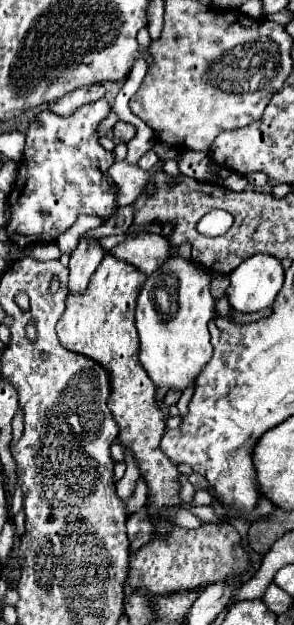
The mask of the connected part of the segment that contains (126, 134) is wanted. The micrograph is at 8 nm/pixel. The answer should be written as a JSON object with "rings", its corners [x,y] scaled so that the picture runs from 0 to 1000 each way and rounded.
{"rings":[[[401,194],[401,197],[388,200],[388,222],[415,226],[415,229],[435,229],[435,226],[456,219],[456,213],[463,213],[463,206],[456,206],[449,200],[435,200],[435,197]]]}

